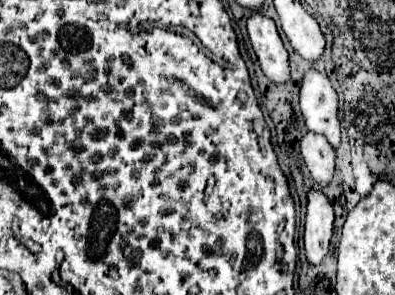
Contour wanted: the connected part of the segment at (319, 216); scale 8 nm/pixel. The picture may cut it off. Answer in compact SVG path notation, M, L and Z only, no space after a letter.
M308 191L306 195L308 195L306 229L304 229L306 257L312 265L318 265L330 251L334 211L330 199L322 191Z

